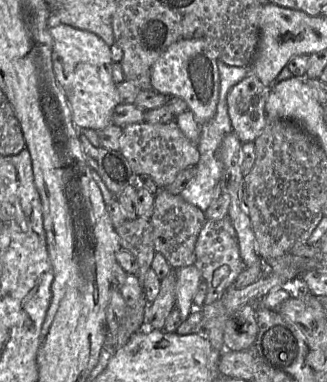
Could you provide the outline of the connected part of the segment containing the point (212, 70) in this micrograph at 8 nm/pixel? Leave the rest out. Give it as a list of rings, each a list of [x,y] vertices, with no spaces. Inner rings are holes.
[[[205,37],[200,39],[180,39],[170,45],[157,59],[151,70],[153,90],[167,97],[183,99],[196,121],[202,126],[214,117],[220,94],[217,49]]]

